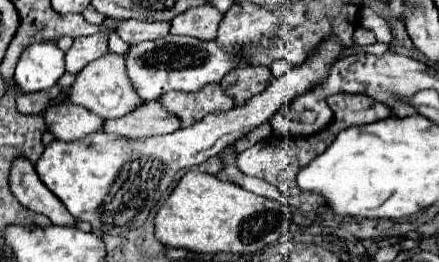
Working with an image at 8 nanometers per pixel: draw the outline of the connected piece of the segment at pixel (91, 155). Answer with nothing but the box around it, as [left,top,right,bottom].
[35,36,349,234]

